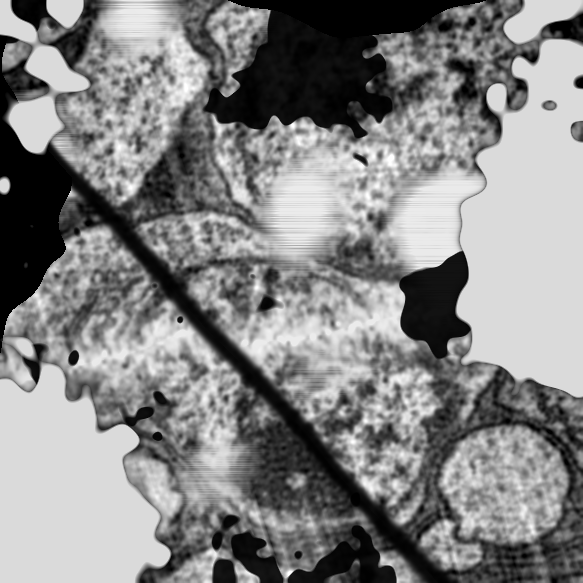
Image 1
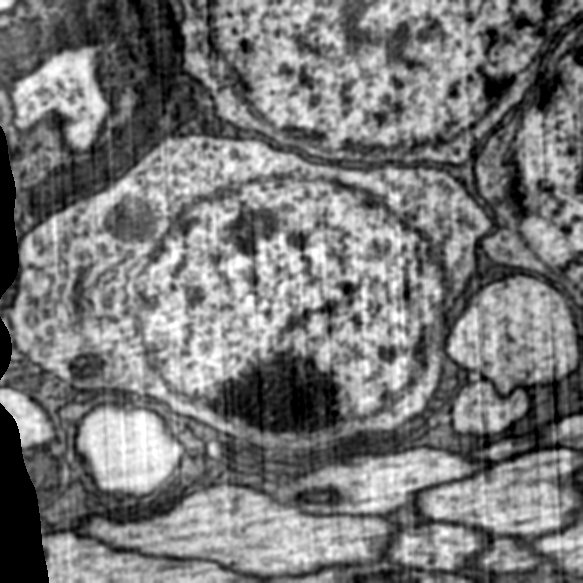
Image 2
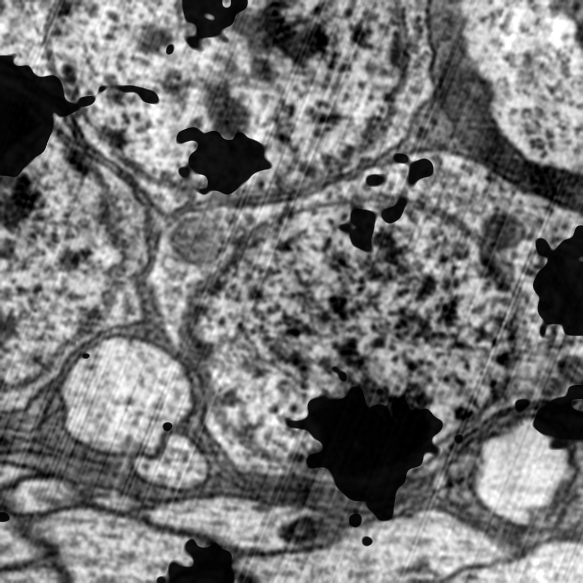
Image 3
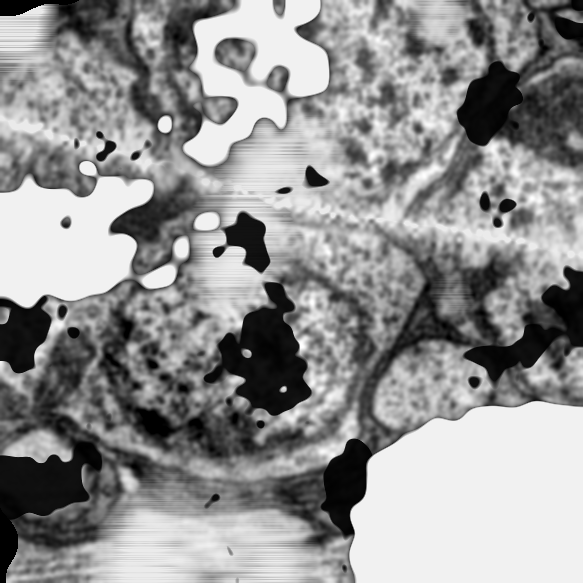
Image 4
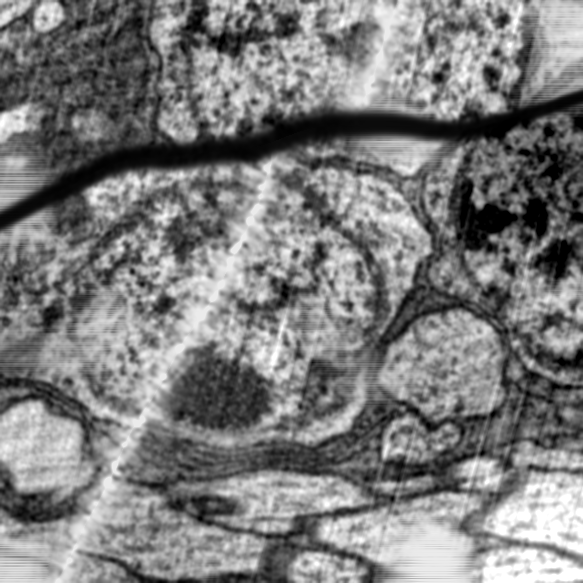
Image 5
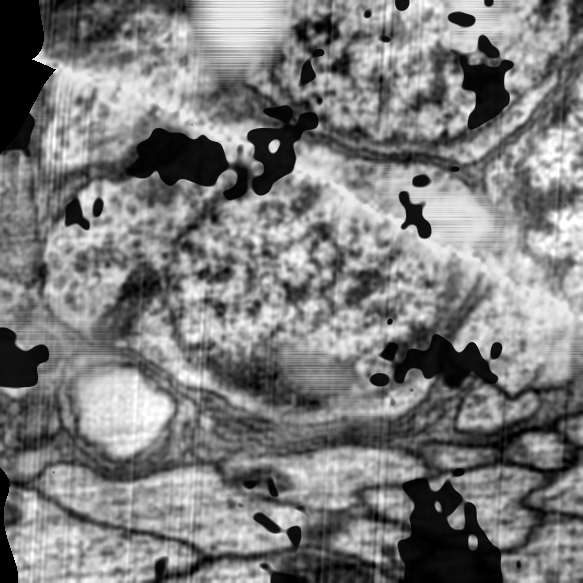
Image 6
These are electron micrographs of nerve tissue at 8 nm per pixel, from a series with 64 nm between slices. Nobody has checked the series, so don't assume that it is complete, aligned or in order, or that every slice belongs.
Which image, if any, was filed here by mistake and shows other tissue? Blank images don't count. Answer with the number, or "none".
none

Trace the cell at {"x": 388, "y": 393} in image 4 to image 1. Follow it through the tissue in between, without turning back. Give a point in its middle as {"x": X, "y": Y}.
{"x": 505, "y": 485}

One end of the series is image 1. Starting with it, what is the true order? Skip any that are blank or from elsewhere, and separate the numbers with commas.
1, 3, 2, 5, 6, 4

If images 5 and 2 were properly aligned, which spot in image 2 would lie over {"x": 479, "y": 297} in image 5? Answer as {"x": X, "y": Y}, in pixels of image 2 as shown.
{"x": 537, "y": 262}

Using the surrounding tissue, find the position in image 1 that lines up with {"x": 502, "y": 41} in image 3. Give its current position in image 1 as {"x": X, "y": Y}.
{"x": 145, "y": 91}

